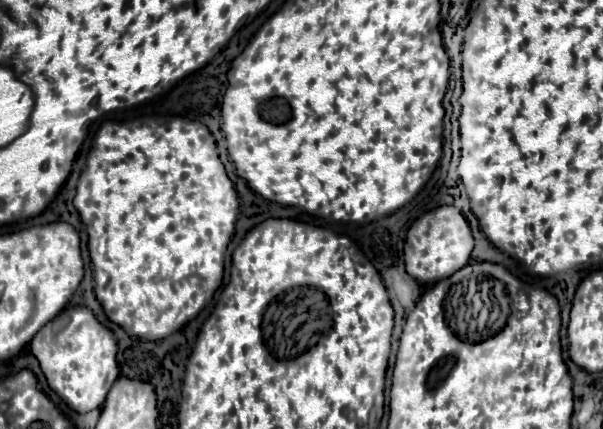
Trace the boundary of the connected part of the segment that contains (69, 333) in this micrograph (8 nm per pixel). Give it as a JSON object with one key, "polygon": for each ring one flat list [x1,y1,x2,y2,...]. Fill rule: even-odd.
{"polygon":[[68,307,52,323,48,323,30,343,32,355,38,359,50,389,76,413,100,409,114,381,118,379,116,339,110,329,98,323,86,307],[56,333,56,337,52,337]]}

